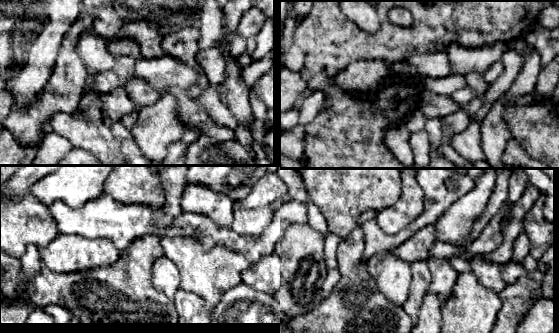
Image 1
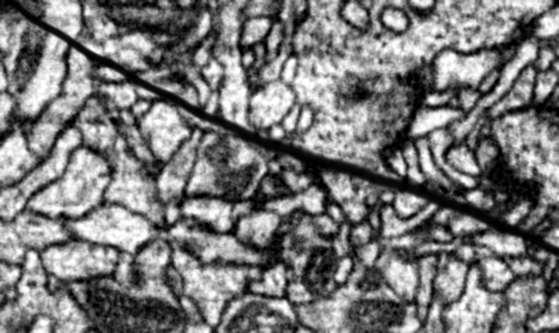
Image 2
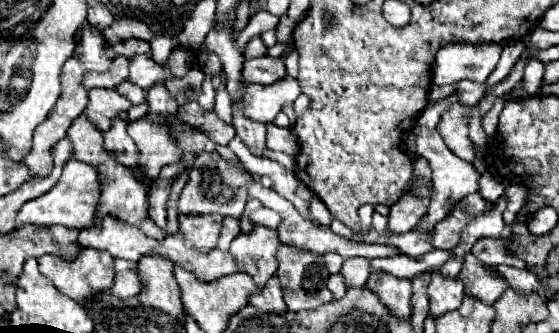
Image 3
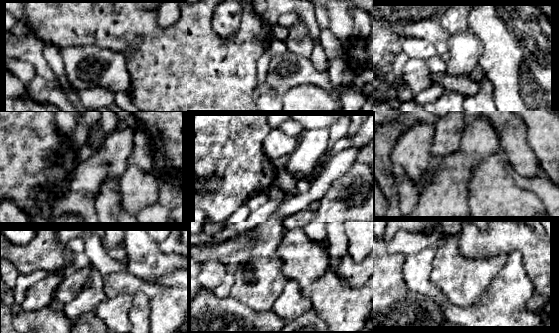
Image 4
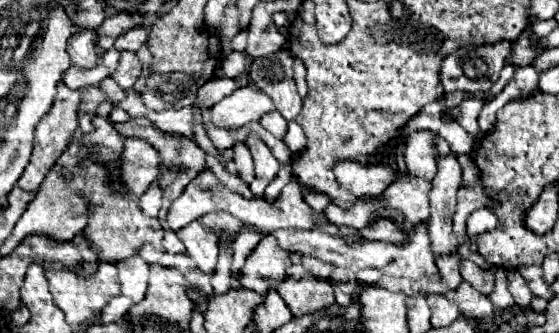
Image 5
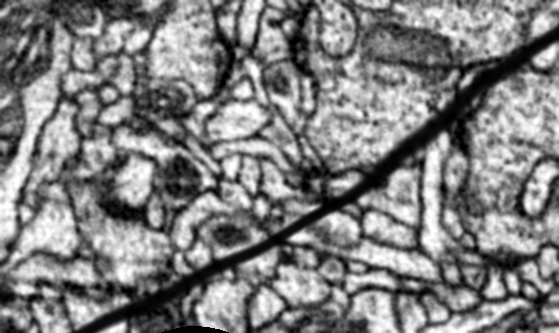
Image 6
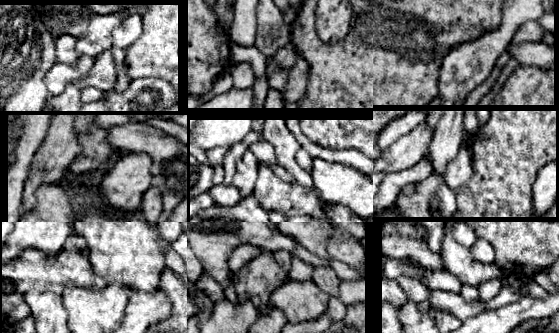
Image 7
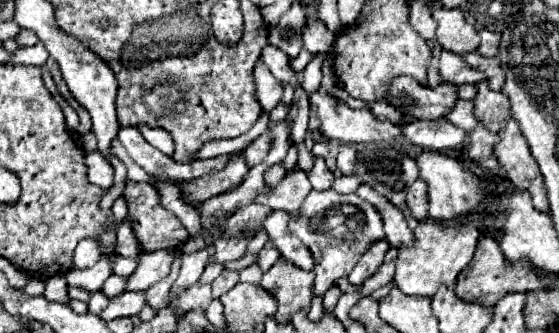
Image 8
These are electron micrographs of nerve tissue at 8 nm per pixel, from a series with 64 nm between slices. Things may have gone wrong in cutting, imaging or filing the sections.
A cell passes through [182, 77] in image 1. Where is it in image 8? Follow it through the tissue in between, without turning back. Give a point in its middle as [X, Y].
[453, 69]

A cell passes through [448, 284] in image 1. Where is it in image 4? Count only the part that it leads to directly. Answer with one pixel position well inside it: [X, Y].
[114, 312]

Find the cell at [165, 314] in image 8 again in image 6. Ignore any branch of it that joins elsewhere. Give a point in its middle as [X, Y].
[412, 315]

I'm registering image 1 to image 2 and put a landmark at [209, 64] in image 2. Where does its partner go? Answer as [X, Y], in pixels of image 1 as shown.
[206, 53]

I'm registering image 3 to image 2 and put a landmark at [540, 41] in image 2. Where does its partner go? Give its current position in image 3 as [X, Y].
[544, 34]

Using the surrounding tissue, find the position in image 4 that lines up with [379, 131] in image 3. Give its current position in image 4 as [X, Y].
[174, 131]

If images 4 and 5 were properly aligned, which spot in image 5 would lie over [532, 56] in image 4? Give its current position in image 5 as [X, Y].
[18, 51]

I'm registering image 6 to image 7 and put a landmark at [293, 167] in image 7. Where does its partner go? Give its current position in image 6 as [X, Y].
[298, 172]

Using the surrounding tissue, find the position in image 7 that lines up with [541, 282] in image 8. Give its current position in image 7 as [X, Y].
[18, 282]

